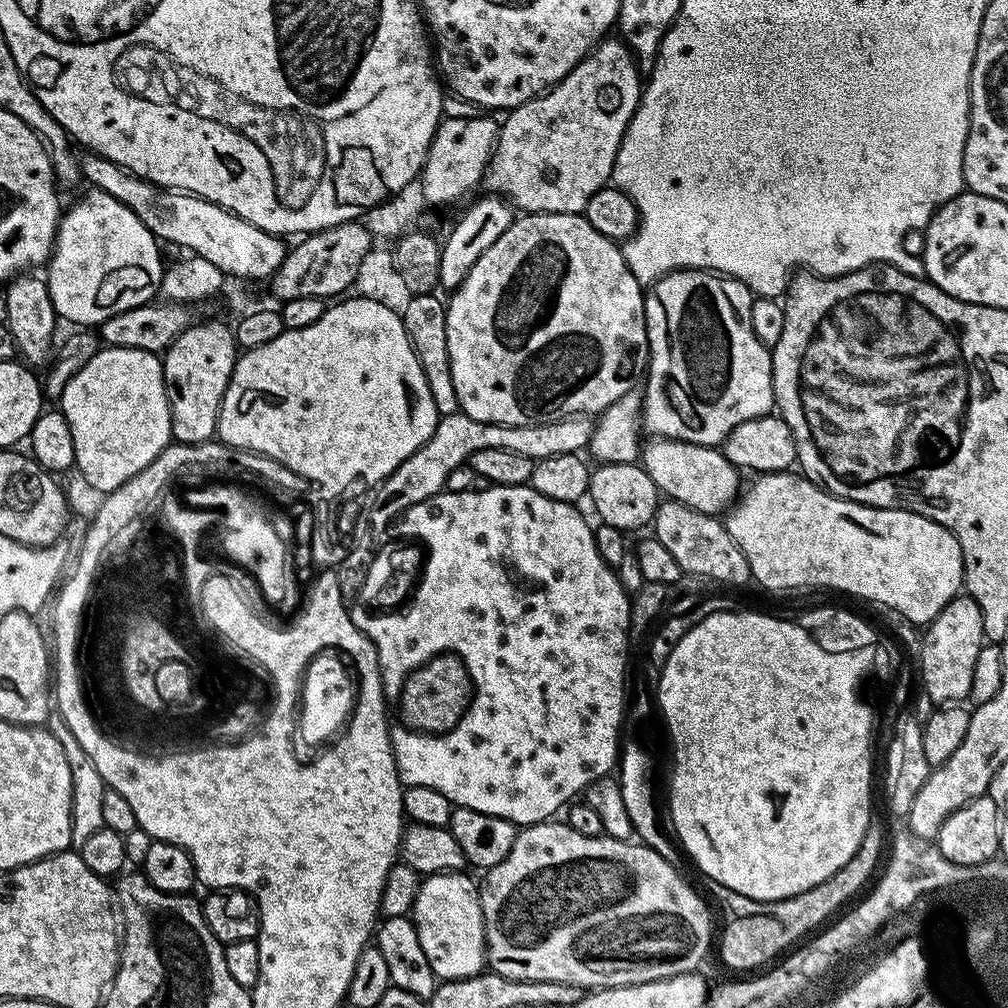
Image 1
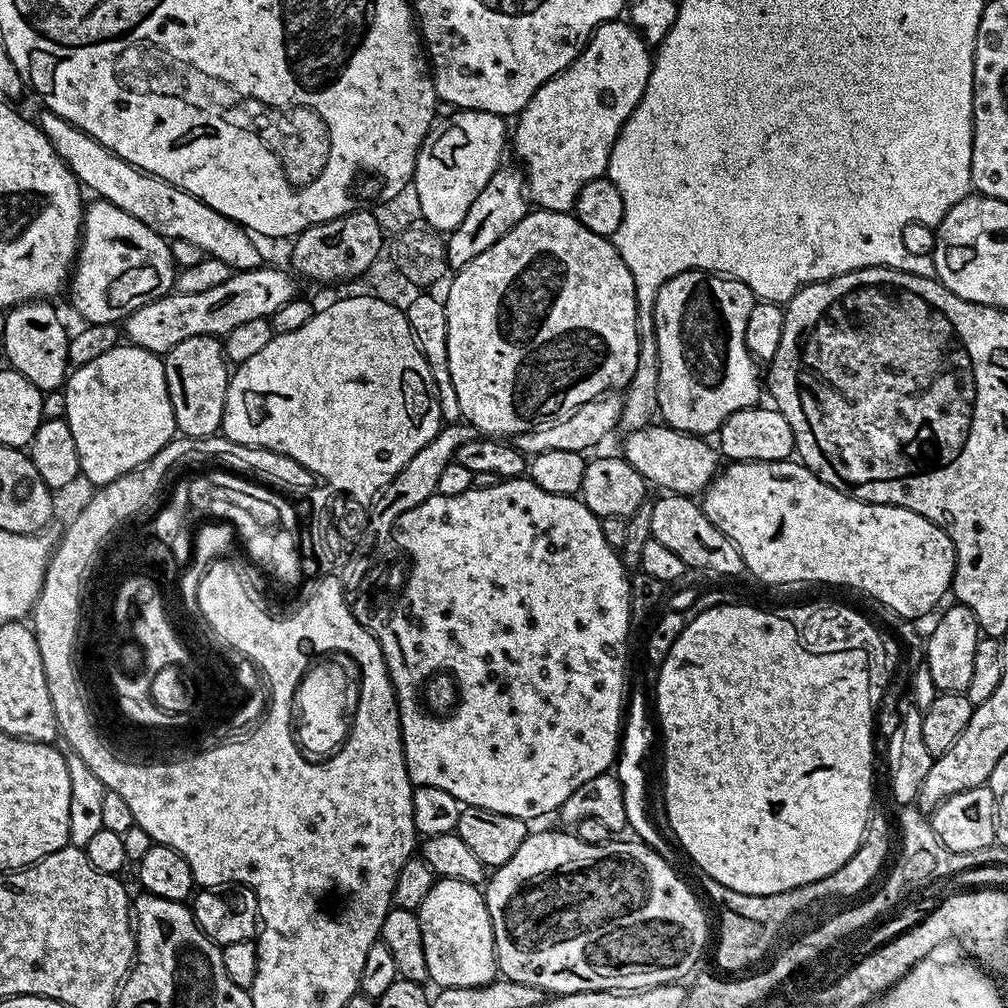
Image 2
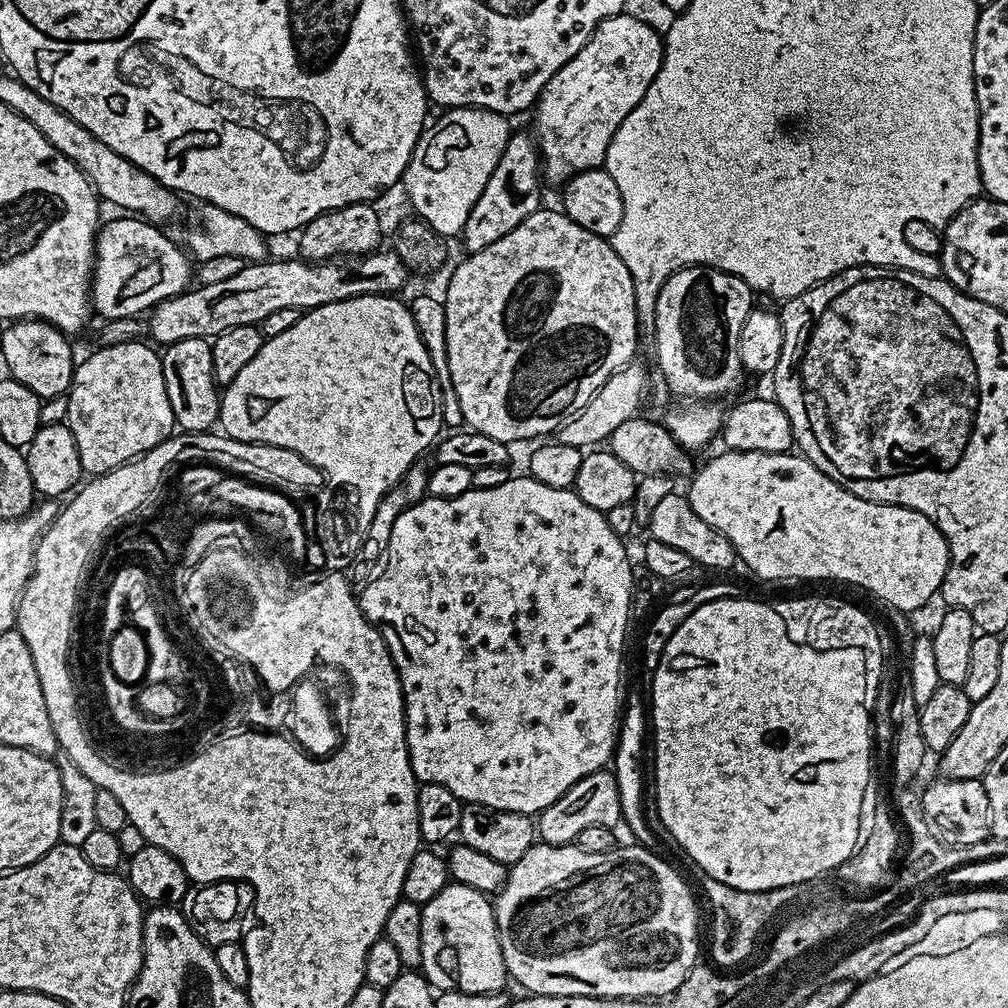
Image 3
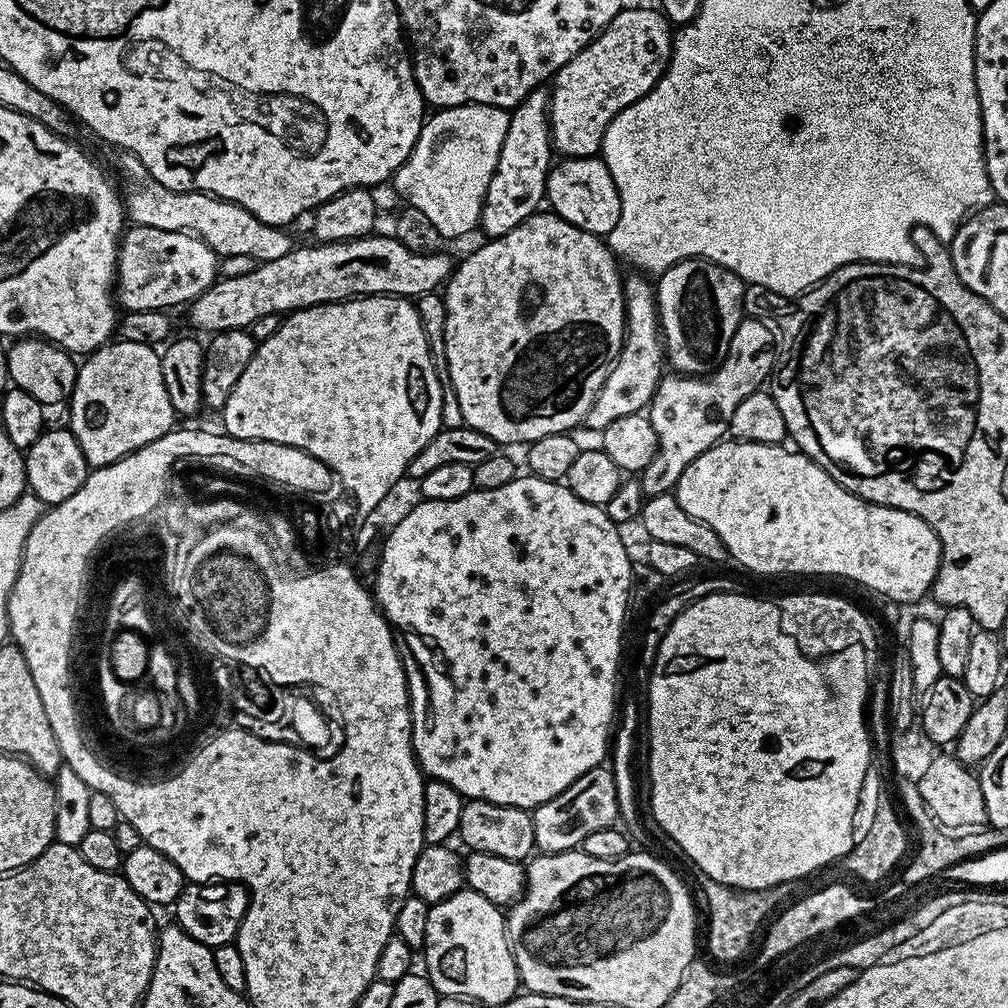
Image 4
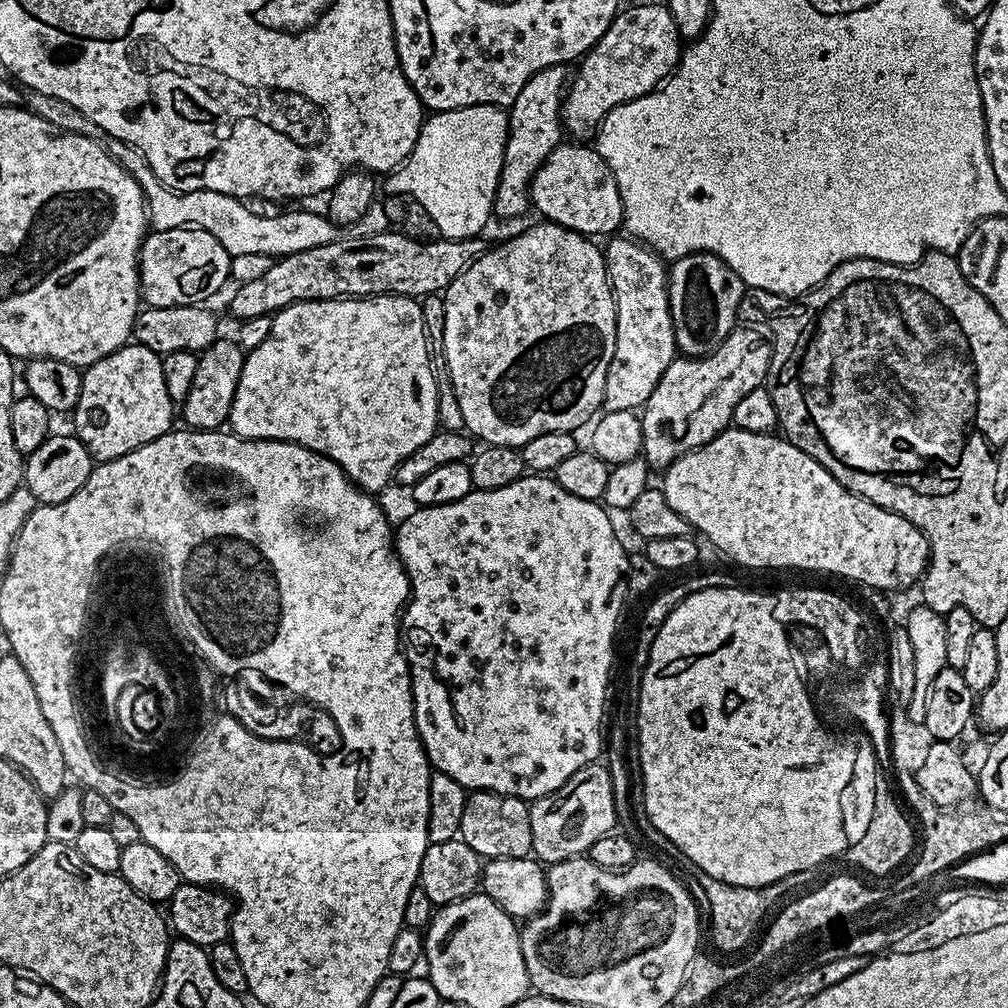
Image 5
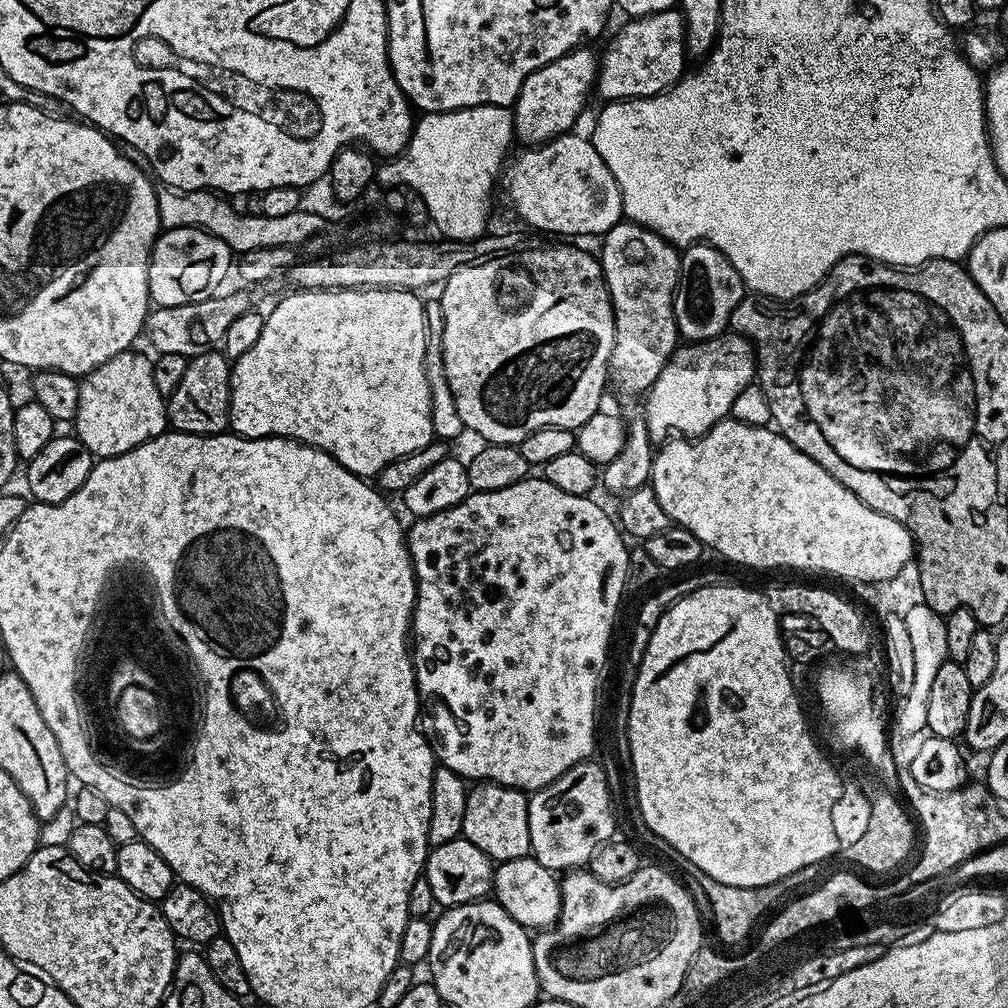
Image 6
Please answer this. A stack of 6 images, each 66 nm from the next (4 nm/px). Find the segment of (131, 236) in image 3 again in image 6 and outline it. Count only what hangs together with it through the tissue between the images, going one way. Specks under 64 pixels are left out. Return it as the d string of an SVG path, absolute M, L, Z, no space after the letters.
M169 228L161 231L152 245L149 255L147 284L149 299L159 308L186 306L187 303L200 303L215 297L221 291L220 283L228 276L228 267L232 264L234 253L226 242L219 240L203 228Z

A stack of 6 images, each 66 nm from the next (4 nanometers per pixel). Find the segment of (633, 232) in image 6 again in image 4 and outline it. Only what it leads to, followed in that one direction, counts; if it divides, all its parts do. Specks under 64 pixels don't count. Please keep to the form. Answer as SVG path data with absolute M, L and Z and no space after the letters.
M644 274L625 275L624 281L624 345L620 347L620 357L612 363L610 374L602 386L600 393L594 398L586 417L587 427L592 427L596 434L603 433L606 426L612 422L618 422L620 418L626 418L635 412L643 413L652 402L652 396L656 392L662 377L666 372L666 353L664 341L660 330L660 313L656 311L656 289L653 281Z

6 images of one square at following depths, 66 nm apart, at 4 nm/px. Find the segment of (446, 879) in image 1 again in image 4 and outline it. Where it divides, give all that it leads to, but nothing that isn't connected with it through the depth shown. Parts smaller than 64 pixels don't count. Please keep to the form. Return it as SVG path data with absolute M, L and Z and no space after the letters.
M461 890L429 907L422 955L428 967L426 975L441 996L464 996L482 1006L504 1006L521 991L520 975L508 946L505 913L477 892Z

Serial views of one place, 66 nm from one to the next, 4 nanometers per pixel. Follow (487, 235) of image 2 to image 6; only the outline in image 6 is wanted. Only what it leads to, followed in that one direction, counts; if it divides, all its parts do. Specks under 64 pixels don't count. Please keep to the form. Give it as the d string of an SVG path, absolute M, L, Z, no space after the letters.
M588 46L575 48L572 52L567 52L562 58L534 70L522 82L522 90L518 94L512 109L512 130L517 141L521 140L524 146L539 146L548 143L556 136L563 136L571 133L576 124L576 119L584 112L584 103L588 100L588 95L594 92L598 84L598 56L592 53Z

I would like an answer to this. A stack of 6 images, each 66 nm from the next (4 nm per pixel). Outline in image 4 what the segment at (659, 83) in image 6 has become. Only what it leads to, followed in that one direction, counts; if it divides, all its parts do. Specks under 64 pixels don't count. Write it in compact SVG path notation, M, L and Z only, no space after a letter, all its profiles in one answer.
M621 7L619 14L600 35L594 37L578 54L574 54L566 66L556 71L550 84L548 123L552 125L553 149L561 157L596 156L601 151L606 126L610 126L610 122L622 110L644 97L667 72L672 58L674 28L663 12L652 8Z

